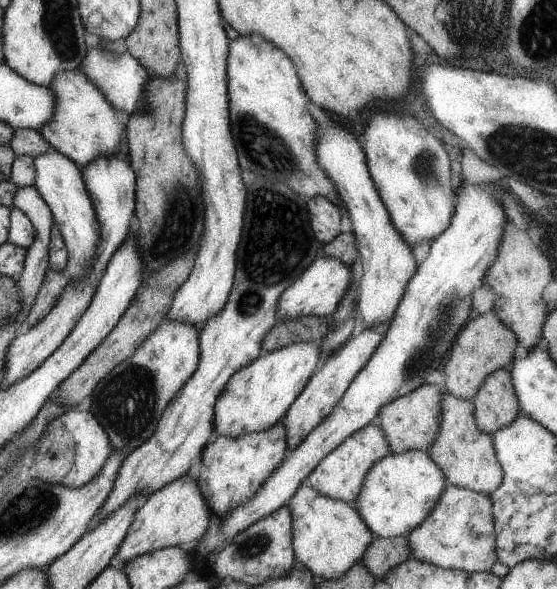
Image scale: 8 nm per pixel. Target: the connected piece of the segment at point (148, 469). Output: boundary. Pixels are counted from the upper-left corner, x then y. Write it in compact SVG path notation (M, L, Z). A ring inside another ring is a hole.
M256 177L250 183L250 209L246 209L246 237L242 237L242 249L238 249L237 277L234 280L233 291L225 309L212 317L200 334L201 361L193 377L183 386L177 397L165 409L157 431L149 437L140 448L136 448L122 460L120 471L117 473L113 491L109 493L104 507L97 513L90 529L102 523L108 516L112 516L118 508L133 498L141 501L148 499L153 493L172 484L182 476L188 474L188 469L200 459L200 451L206 449L208 439L212 437L216 428L216 403L220 399L225 385L234 375L248 364L257 360L264 348L263 341L269 331L278 323L277 303L280 294L300 277L300 274L315 260L320 242L314 237L309 221L307 199L292 191L282 181L266 181Z

